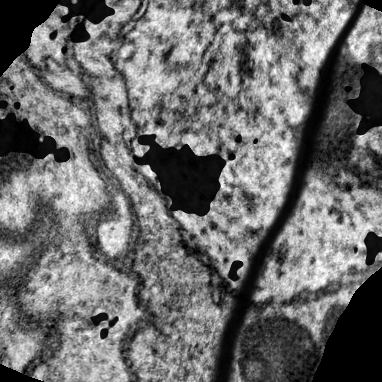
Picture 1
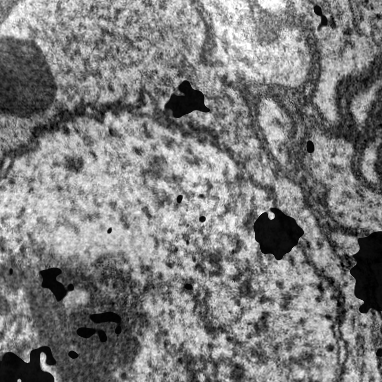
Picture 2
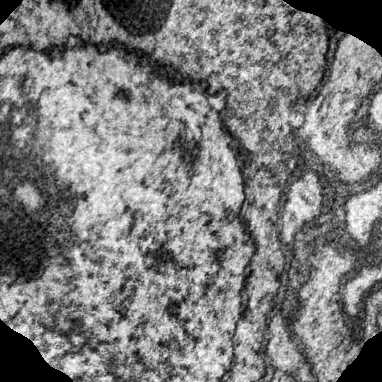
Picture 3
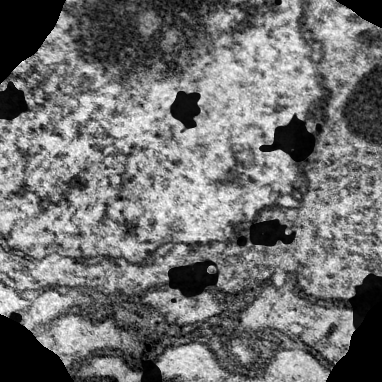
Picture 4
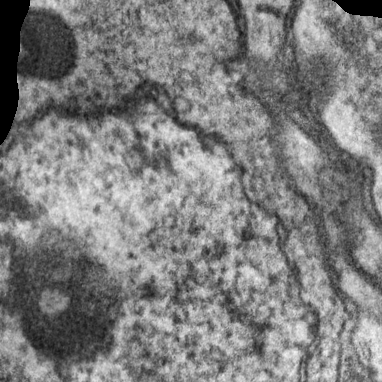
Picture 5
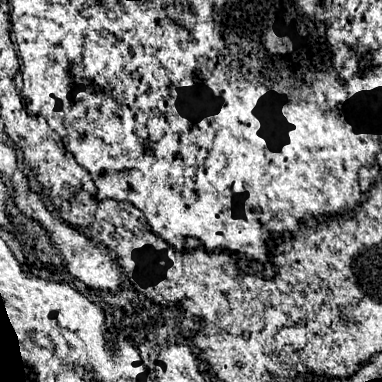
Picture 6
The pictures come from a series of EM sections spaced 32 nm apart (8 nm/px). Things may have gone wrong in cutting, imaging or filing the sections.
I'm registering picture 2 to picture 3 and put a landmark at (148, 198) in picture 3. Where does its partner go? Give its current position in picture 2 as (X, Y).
(164, 222)

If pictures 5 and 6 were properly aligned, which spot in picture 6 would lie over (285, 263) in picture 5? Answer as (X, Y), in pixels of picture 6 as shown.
(76, 155)

